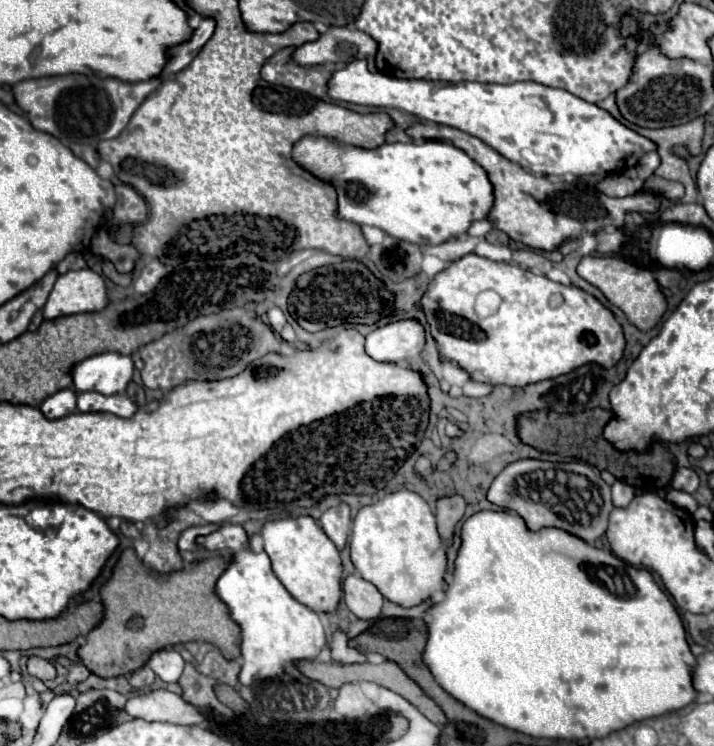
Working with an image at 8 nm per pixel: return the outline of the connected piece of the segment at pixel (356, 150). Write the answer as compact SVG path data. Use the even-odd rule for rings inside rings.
M304 137L294 145L294 161L298 165L302 165L304 169L308 169L310 173L314 173L320 179L326 179L330 183L334 183L336 191L338 191L338 215L346 221L354 221L358 225L374 225L380 227L382 231L386 231L388 235L396 237L396 239L404 239L416 245L440 245L446 243L454 237L460 237L464 233L468 233L470 225L474 221L482 221L488 219L488 209L492 209L492 183L488 181L488 173L484 173L484 169L480 169L480 165L476 165L476 161L472 161L462 149L456 149L454 145L442 143L442 141L424 141L424 143L384 143L378 149L360 149L360 147L344 147L334 143L332 139L326 137Z

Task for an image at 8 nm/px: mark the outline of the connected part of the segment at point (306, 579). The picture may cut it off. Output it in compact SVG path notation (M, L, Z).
M312 517L268 521L262 531L264 549L272 561L272 571L288 593L316 613L334 613L342 599L340 553Z

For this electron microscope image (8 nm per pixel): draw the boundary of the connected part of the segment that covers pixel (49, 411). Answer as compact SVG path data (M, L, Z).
M63 389L50 395L42 405L40 411L48 417L48 419L60 419L66 417L70 413L76 411L77 395L72 389Z

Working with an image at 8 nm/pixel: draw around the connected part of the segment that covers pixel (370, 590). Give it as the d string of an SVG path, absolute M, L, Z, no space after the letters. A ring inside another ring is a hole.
M358 575L344 579L344 601L348 609L362 621L376 621L384 609L382 593Z

